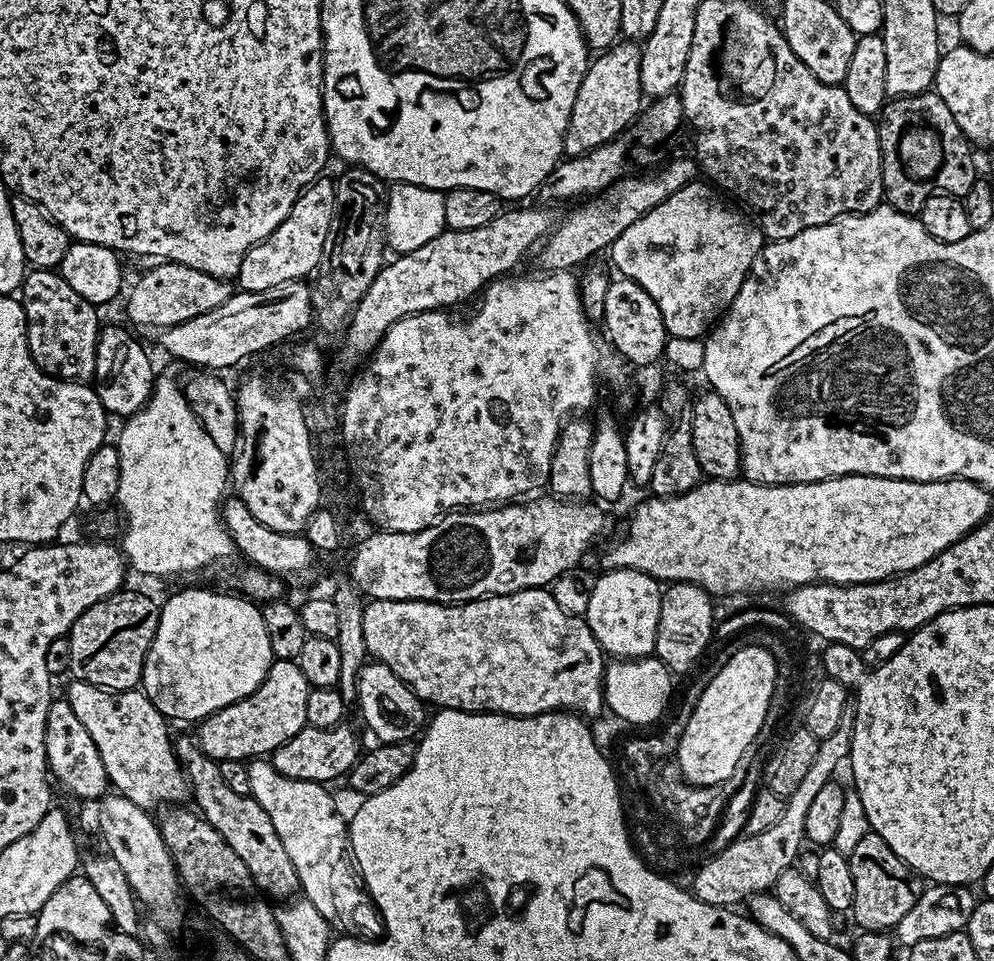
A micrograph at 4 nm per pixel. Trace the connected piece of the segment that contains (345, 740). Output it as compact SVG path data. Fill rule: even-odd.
M341 722L335 724L333 728L313 728L306 726L298 734L294 734L294 738L290 738L282 746L278 746L270 753L270 762L274 766L274 770L278 770L278 774L286 774L286 778L294 778L302 782L314 782L315 784L327 785L328 780L336 780L347 777L352 771L356 761L362 755L362 747L360 748L360 740L356 737L356 732L352 728L347 728L347 723Z

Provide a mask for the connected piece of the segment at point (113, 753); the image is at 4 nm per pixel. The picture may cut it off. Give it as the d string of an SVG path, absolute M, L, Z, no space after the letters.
M73 679L72 685L68 688L66 699L68 705L74 710L74 714L78 714L78 718L82 722L82 726L86 726L86 730L90 730L90 738L94 738L94 746L98 746L98 754L102 754L102 766L106 766L106 774L108 775L108 783L119 795L130 798L130 802L134 802L134 806L139 808L147 808L156 810L159 804L163 806L180 806L189 799L190 789L188 786L188 778L184 775L184 769L180 766L180 760L176 756L176 746L174 743L173 733L168 733L170 727L169 721L158 711L150 702L150 698L144 695L140 690L129 690L127 692L110 692L107 688L95 688L92 684L88 684L85 680Z

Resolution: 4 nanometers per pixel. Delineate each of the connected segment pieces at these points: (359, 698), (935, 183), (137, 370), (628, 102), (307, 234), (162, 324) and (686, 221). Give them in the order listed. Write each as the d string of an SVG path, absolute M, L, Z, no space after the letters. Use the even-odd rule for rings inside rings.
M381 660L365 662L362 666L358 674L354 704L360 707L360 716L365 726L377 736L375 739L381 744L412 740L426 724L424 701L419 700L414 690L410 690L410 686L406 686L406 682L402 682L402 678L398 678L398 674L394 674L394 670L390 670L390 666Z
M929 90L919 92L913 96L897 96L889 99L885 103L882 111L878 116L878 127L880 130L880 153L882 154L882 182L884 183L884 200L891 204L900 212L909 214L919 214L922 210L922 202L926 202L926 198L935 196L937 192L945 192L948 196L959 196L963 198L978 179L976 168L972 165L972 152L970 142L964 137L964 131L958 126L958 122L954 122L954 114L950 114L950 106L946 106L946 102L942 102L942 98L936 95L935 91Z
M105 323L98 334L96 357L94 358L94 387L105 413L113 417L127 418L152 397L152 360L148 352L127 332L116 324Z
M617 42L611 48L605 48L600 56L591 61L582 78L582 86L578 86L578 98L574 98L572 113L568 119L568 125L564 131L564 156L581 156L606 142L616 139L628 125L635 121L642 111L642 76L640 74L640 50L641 45L636 42Z
M322 174L313 184L304 188L304 193L290 206L290 214L264 240L260 240L242 258L238 288L242 292L261 292L270 286L282 286L282 282L304 280L317 271L330 218L333 217L335 183L333 177Z
M160 262L155 266L157 268L142 273L132 289L127 289L128 301L124 308L128 311L129 318L140 328L163 330L190 318L198 318L198 314L206 314L222 306L222 302L226 302L233 294L233 285L230 286L228 280L220 280L202 270L171 262Z
M700 183L682 186L682 190L670 194L666 202L654 206L645 216L626 226L610 249L612 260L620 271L617 273L625 280L638 282L638 286L654 298L658 310L662 310L668 335L695 340L701 339L728 311L734 294L738 294L742 282L748 277L754 258L758 258L760 249L766 243L764 233L739 207L729 203L711 183Z

